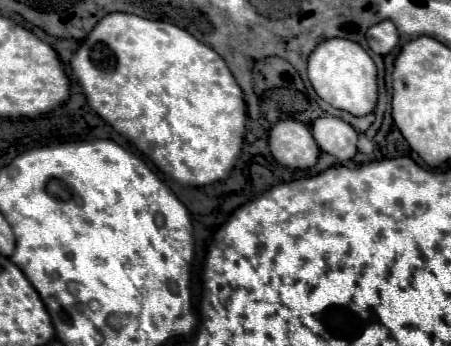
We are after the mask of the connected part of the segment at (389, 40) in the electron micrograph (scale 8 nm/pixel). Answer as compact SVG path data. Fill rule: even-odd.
M382 21L378 25L372 25L366 31L366 39L368 39L368 45L374 53L388 55L398 43L398 31L392 21Z

